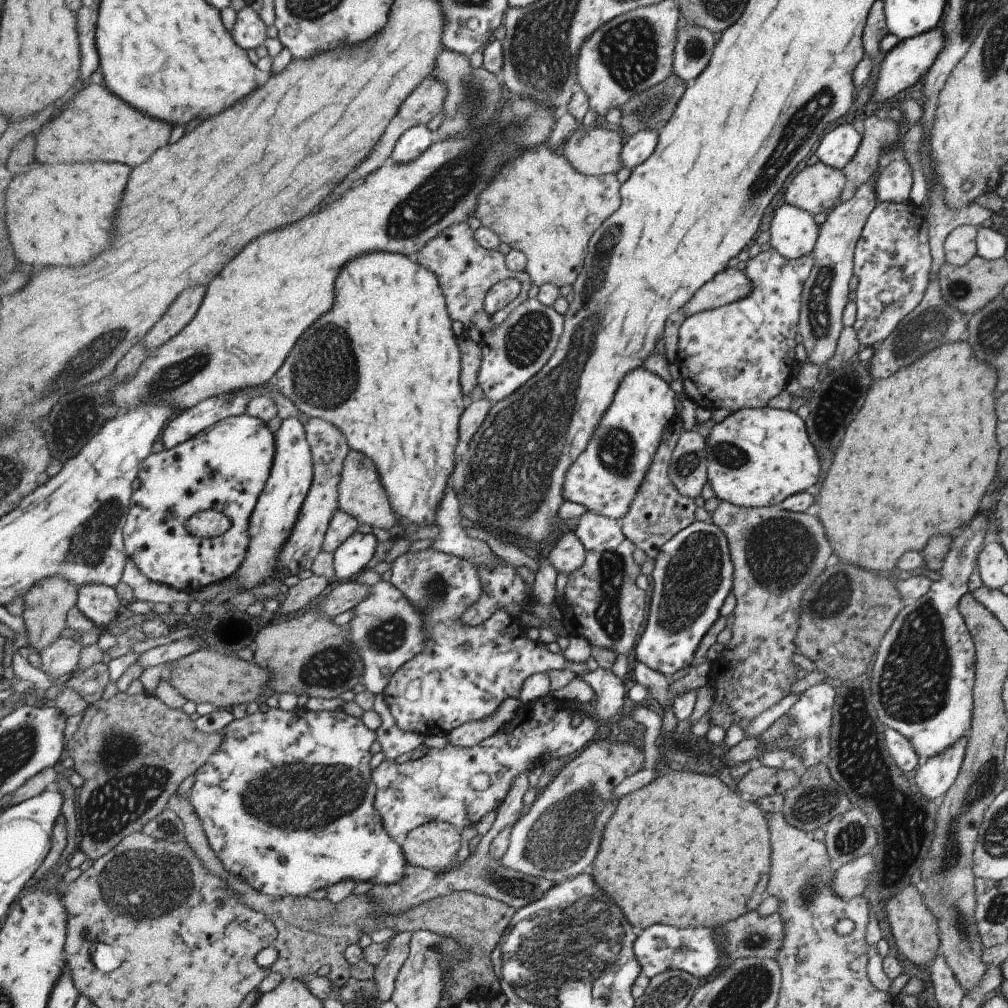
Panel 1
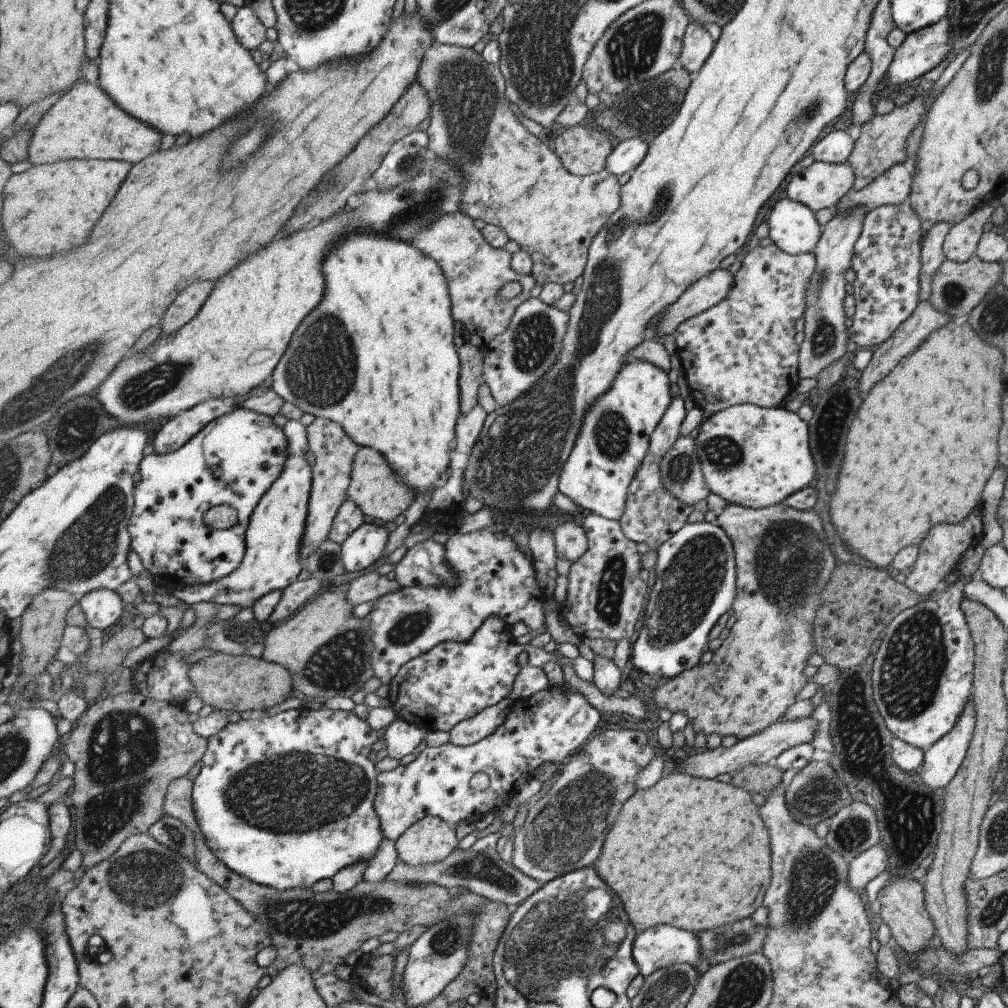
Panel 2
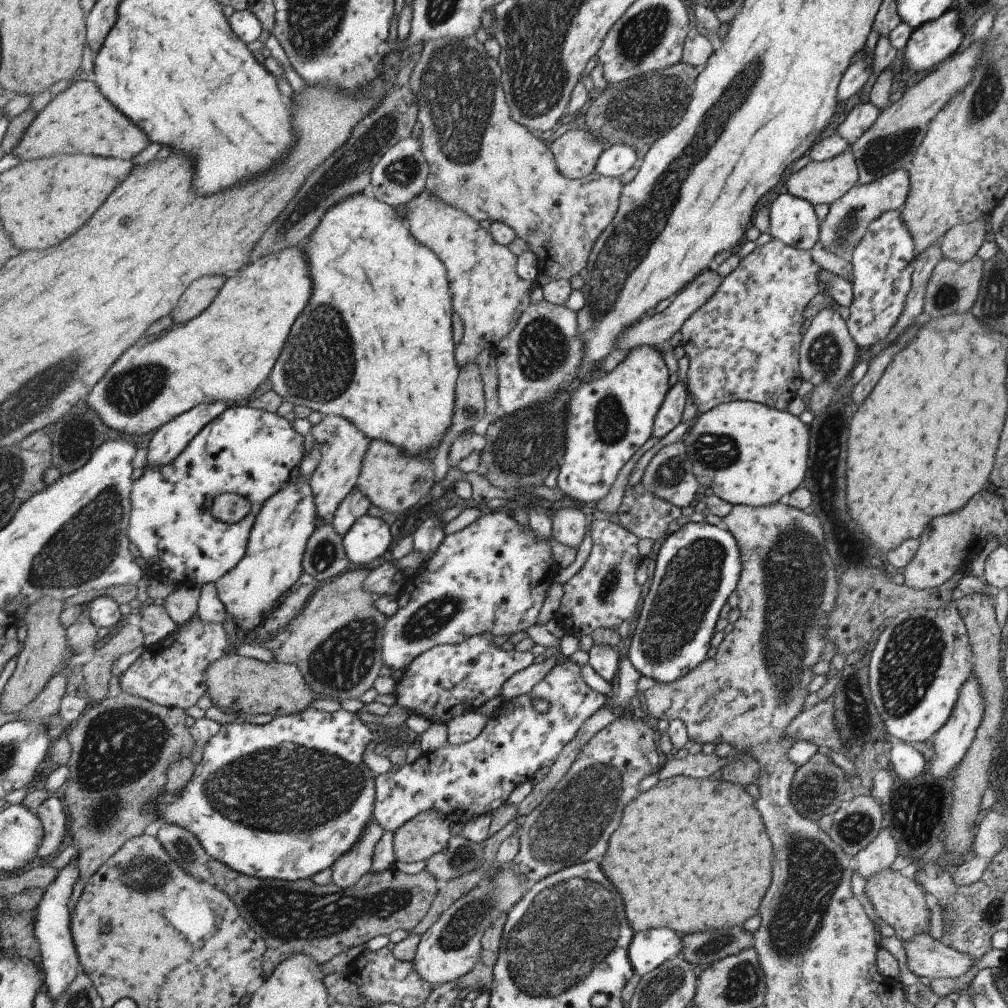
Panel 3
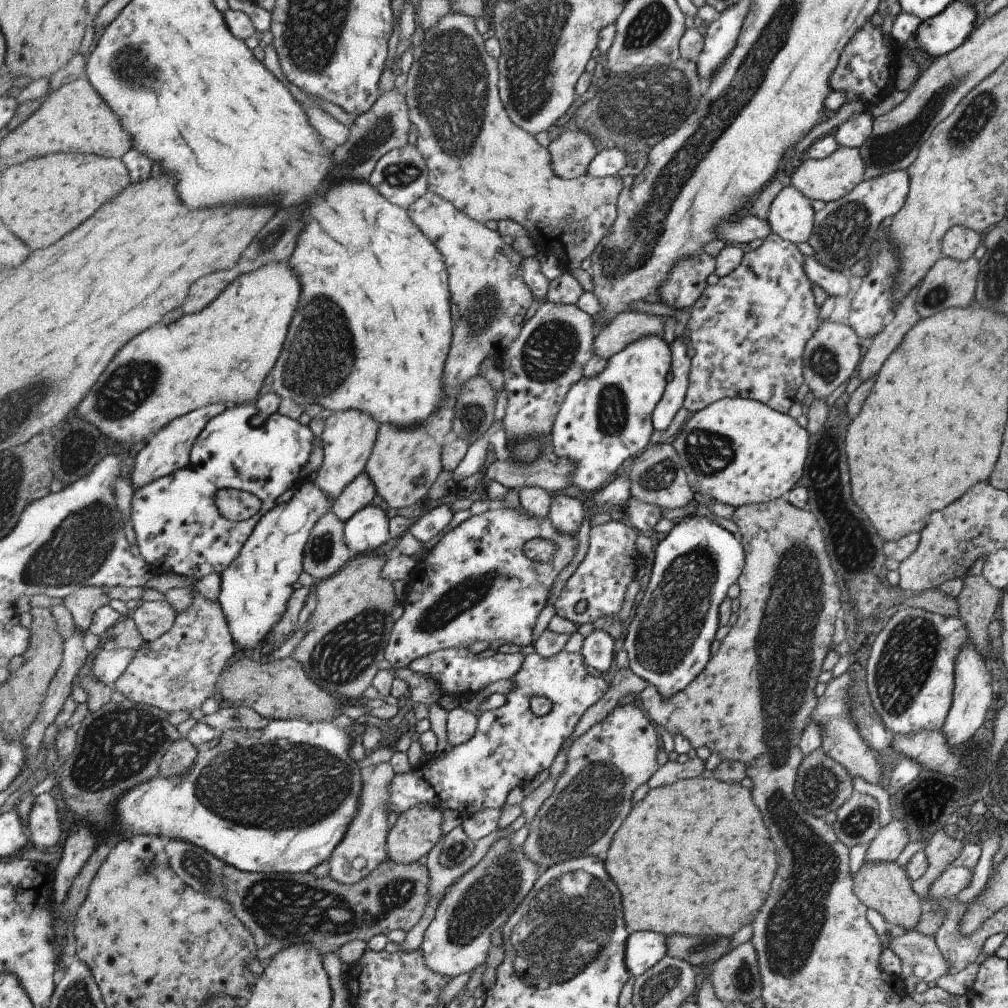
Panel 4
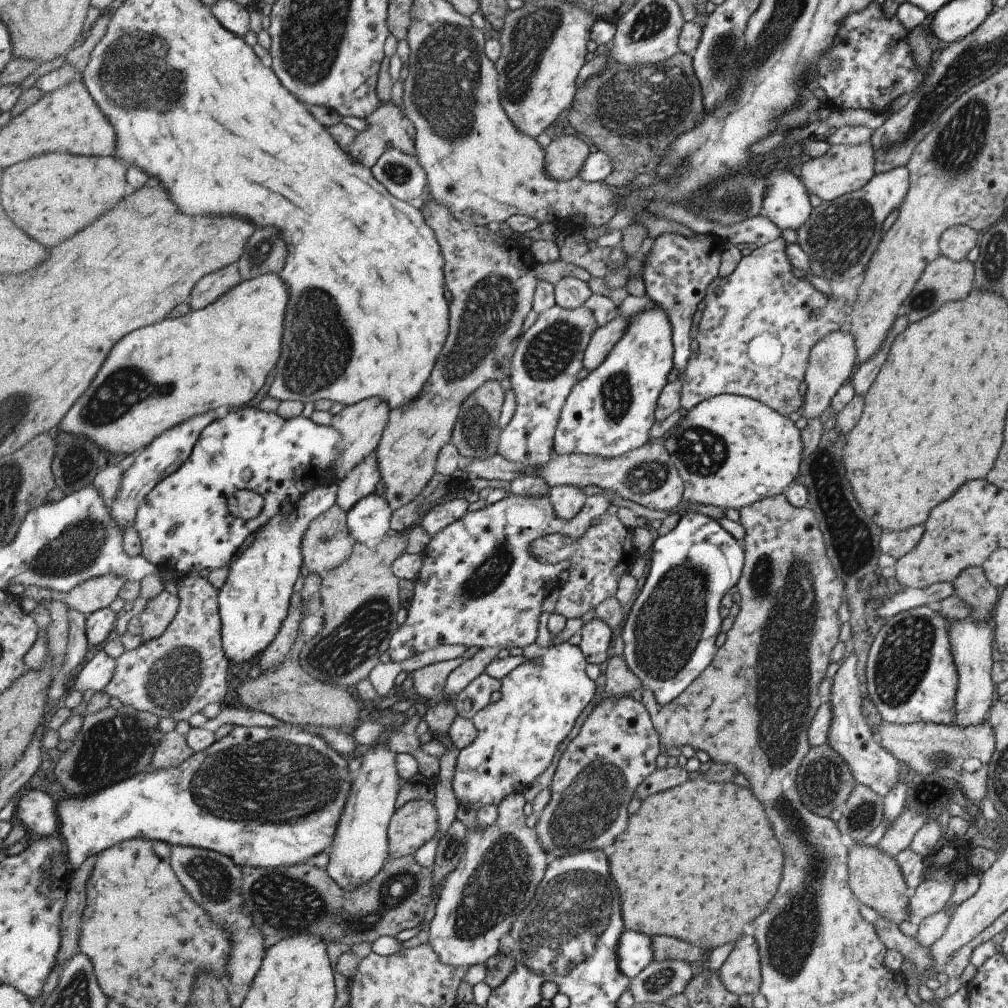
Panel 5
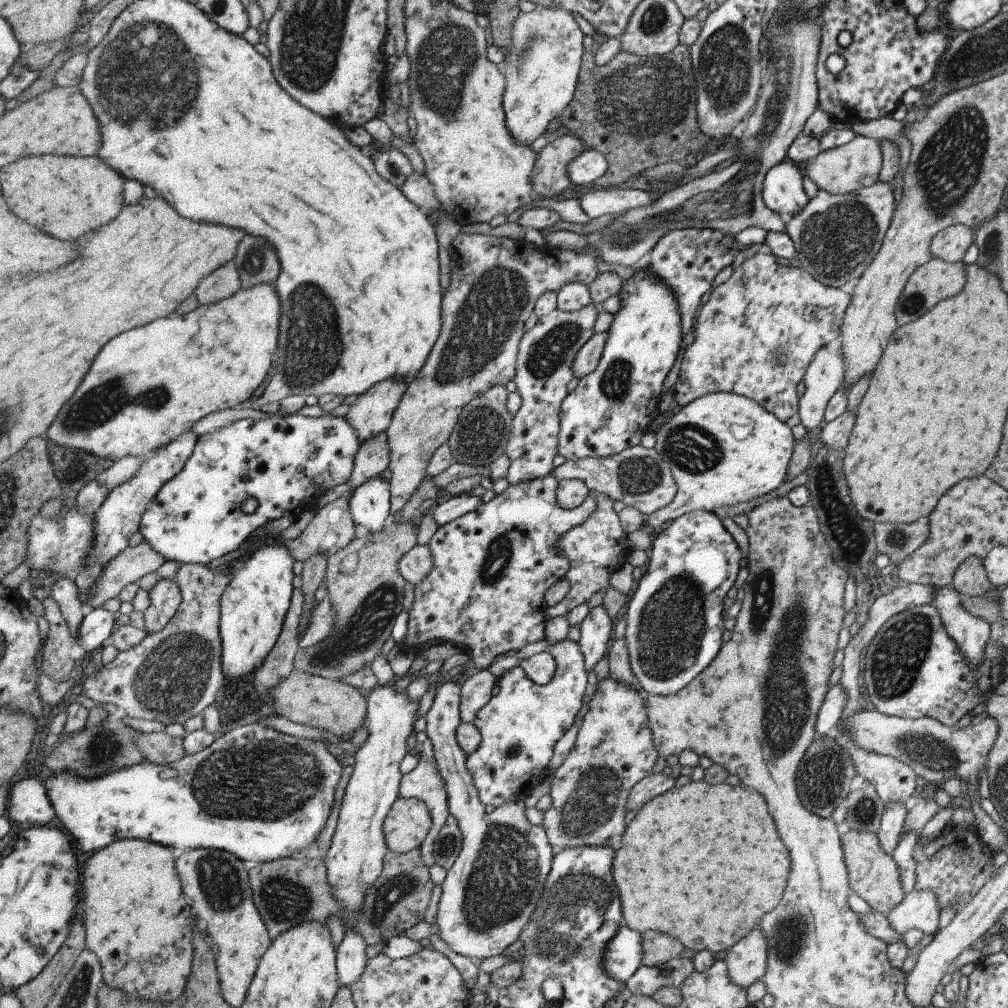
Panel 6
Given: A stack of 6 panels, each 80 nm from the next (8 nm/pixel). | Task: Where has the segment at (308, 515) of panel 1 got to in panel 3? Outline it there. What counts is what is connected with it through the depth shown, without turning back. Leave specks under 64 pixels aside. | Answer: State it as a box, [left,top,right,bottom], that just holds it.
[310,415,372,523]

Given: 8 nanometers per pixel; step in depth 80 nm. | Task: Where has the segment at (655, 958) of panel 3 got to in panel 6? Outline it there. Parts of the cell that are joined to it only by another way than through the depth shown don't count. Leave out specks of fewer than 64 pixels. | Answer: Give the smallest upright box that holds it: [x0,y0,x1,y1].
[603,924,643,982]

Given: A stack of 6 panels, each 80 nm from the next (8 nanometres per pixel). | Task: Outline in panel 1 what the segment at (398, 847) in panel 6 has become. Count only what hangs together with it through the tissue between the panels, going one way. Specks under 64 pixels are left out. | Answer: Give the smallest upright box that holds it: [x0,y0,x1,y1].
[400,822,463,872]

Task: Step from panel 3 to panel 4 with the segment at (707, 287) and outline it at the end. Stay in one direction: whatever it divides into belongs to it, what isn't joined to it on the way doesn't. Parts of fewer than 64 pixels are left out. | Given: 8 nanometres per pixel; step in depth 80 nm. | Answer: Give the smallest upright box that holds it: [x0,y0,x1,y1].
[595,310,665,359]

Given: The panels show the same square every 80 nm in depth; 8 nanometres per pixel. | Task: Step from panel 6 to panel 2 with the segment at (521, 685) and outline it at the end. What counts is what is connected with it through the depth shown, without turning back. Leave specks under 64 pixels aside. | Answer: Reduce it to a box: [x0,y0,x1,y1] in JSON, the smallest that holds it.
[376,682,601,840]

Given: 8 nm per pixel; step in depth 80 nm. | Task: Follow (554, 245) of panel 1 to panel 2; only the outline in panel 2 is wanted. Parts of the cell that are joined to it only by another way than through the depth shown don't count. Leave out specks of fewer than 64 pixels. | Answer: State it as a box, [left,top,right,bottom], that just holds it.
[417,41,622,286]

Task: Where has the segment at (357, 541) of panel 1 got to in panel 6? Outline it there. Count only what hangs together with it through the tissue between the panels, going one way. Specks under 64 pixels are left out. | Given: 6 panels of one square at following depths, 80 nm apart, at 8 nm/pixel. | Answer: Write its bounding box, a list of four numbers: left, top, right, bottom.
[350,476,391,533]

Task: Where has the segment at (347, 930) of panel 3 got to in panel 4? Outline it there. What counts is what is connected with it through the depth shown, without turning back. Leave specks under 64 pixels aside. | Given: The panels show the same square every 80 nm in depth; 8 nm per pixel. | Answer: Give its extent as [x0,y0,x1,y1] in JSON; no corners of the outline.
[224,858,429,966]

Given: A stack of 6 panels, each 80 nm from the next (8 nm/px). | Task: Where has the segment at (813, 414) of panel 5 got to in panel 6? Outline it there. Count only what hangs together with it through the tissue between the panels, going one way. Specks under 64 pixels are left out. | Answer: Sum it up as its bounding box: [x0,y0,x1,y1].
[797,346,845,430]

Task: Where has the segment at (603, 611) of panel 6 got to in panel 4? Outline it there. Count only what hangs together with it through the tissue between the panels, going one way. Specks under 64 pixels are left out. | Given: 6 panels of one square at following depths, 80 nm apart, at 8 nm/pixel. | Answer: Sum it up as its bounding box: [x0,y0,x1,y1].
[580,629,615,676]

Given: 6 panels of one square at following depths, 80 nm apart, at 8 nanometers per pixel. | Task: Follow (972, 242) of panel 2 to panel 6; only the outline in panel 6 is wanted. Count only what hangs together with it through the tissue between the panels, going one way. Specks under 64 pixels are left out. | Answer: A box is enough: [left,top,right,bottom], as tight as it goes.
[931,225,974,263]

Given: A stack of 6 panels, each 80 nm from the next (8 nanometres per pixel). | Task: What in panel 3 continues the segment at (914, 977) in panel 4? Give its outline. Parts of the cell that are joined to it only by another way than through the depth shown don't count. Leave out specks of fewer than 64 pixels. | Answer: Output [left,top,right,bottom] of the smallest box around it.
[902,930,977,978]

